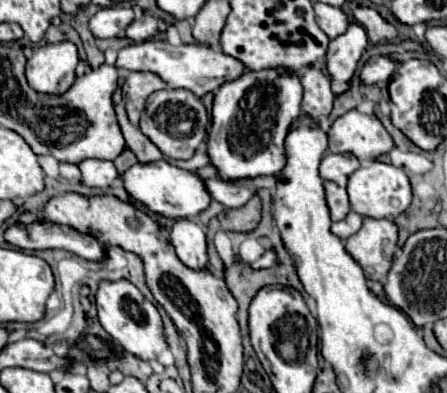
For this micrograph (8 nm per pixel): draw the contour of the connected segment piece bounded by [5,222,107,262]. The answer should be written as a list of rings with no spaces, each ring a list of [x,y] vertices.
[[[13,224],[5,230],[5,240],[23,250],[63,248],[91,262],[103,262],[107,256],[105,246],[91,234],[57,224]]]

